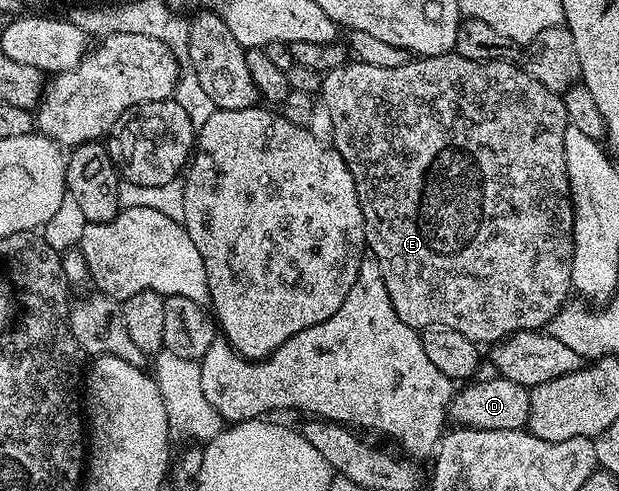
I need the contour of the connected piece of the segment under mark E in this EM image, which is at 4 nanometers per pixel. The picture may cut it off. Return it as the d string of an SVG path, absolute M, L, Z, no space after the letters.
M456 51L445 56L406 60L409 60L406 64L397 64L394 68L385 64L346 62L322 75L319 93L320 103L325 104L331 114L332 147L345 159L351 178L355 178L355 190L363 210L365 242L368 251L379 262L395 314L399 314L407 326L418 330L459 330L459 334L471 338L478 346L500 342L515 332L544 329L553 315L565 307L573 287L573 199L569 197L567 154L563 154L563 138L570 126L564 99L547 90L547 86L524 67L516 68L516 63L507 60L472 60L458 56Z

